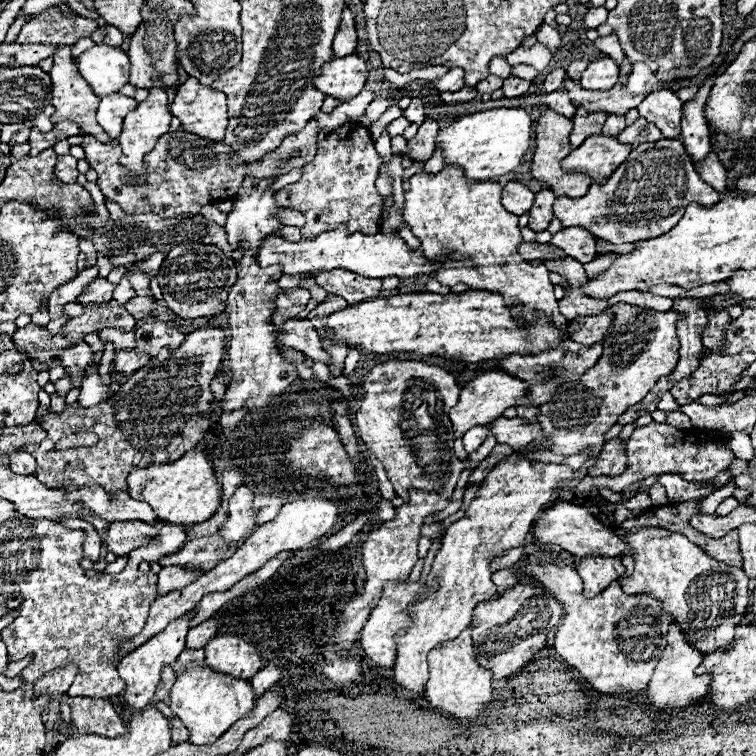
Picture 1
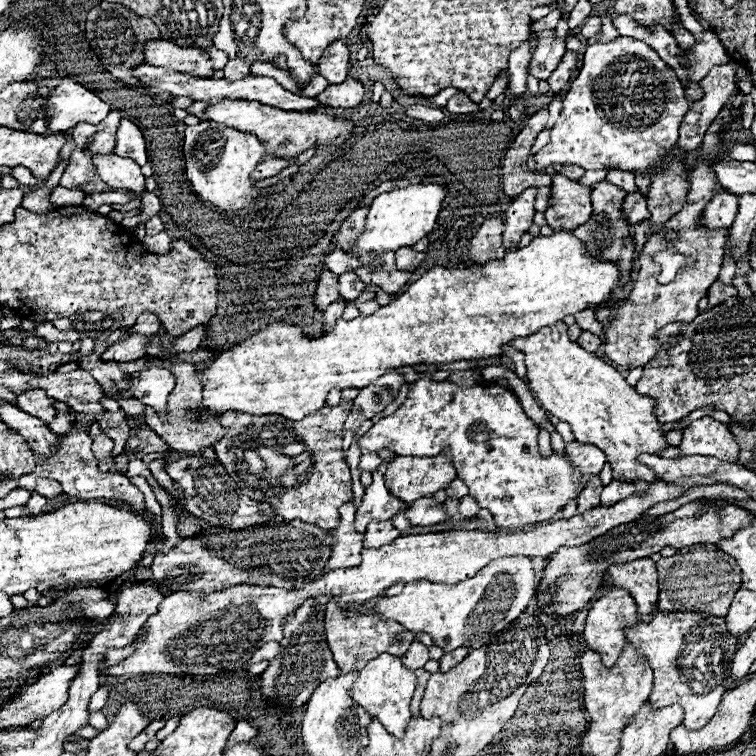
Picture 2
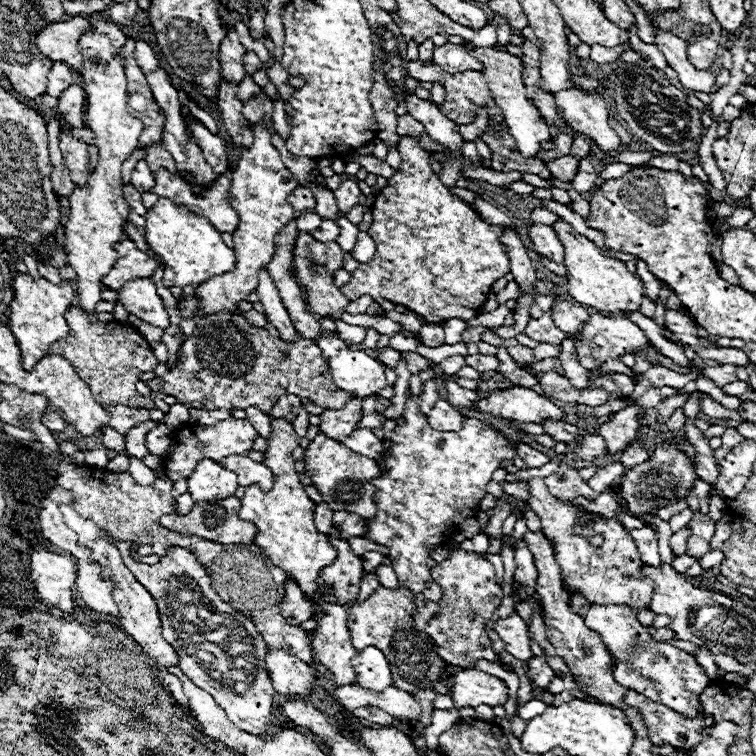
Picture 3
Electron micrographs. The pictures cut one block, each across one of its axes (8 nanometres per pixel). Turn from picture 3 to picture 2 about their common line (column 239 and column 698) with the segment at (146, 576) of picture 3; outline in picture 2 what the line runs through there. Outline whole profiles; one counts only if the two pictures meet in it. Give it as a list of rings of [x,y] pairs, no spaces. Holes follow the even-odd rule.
[[[656,610],[648,622],[636,620],[632,626],[626,626],[626,636],[638,640],[640,654],[648,658],[652,670],[654,670],[654,688],[650,694],[650,702],[654,708],[664,708],[666,704],[682,704],[684,708],[684,724],[688,728],[700,728],[702,724],[708,724],[712,716],[718,712],[722,694],[728,690],[730,680],[730,664],[734,658],[734,650],[740,646],[740,638],[728,632],[726,620],[712,614],[702,612],[660,612]]]

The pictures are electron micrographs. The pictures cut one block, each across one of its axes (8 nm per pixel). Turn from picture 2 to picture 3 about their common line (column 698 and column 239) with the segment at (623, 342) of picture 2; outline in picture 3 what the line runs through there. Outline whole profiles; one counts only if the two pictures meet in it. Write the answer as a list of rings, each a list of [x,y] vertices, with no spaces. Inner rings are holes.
[[[262,122],[250,124],[254,134],[254,144],[250,148],[240,150],[240,160],[236,170],[232,172],[232,206],[238,210],[240,224],[234,232],[234,252],[236,252],[236,266],[232,272],[224,272],[220,276],[214,276],[200,284],[196,288],[198,302],[198,314],[208,312],[238,312],[236,304],[240,300],[246,300],[248,294],[252,294],[258,286],[258,272],[262,266],[266,266],[274,252],[274,236],[280,232],[288,220],[294,218],[294,208],[288,204],[288,194],[292,194],[294,188],[298,188],[298,180],[294,180],[294,174],[284,166],[280,152],[270,142],[270,132]]]

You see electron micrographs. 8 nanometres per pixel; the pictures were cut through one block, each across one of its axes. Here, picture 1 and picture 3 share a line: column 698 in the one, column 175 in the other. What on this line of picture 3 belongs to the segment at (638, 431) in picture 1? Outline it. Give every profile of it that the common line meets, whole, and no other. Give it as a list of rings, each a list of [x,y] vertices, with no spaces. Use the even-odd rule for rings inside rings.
[[[228,418],[228,420],[220,420],[212,426],[202,426],[202,424],[194,424],[194,426],[182,426],[182,430],[176,432],[174,440],[172,440],[172,448],[168,448],[168,452],[162,458],[164,464],[164,474],[176,482],[180,478],[188,478],[194,472],[194,466],[198,460],[202,460],[204,456],[208,456],[210,460],[222,460],[224,456],[230,454],[240,454],[240,456],[248,456],[256,438],[256,430],[250,424],[248,418],[236,420],[236,418]]]

